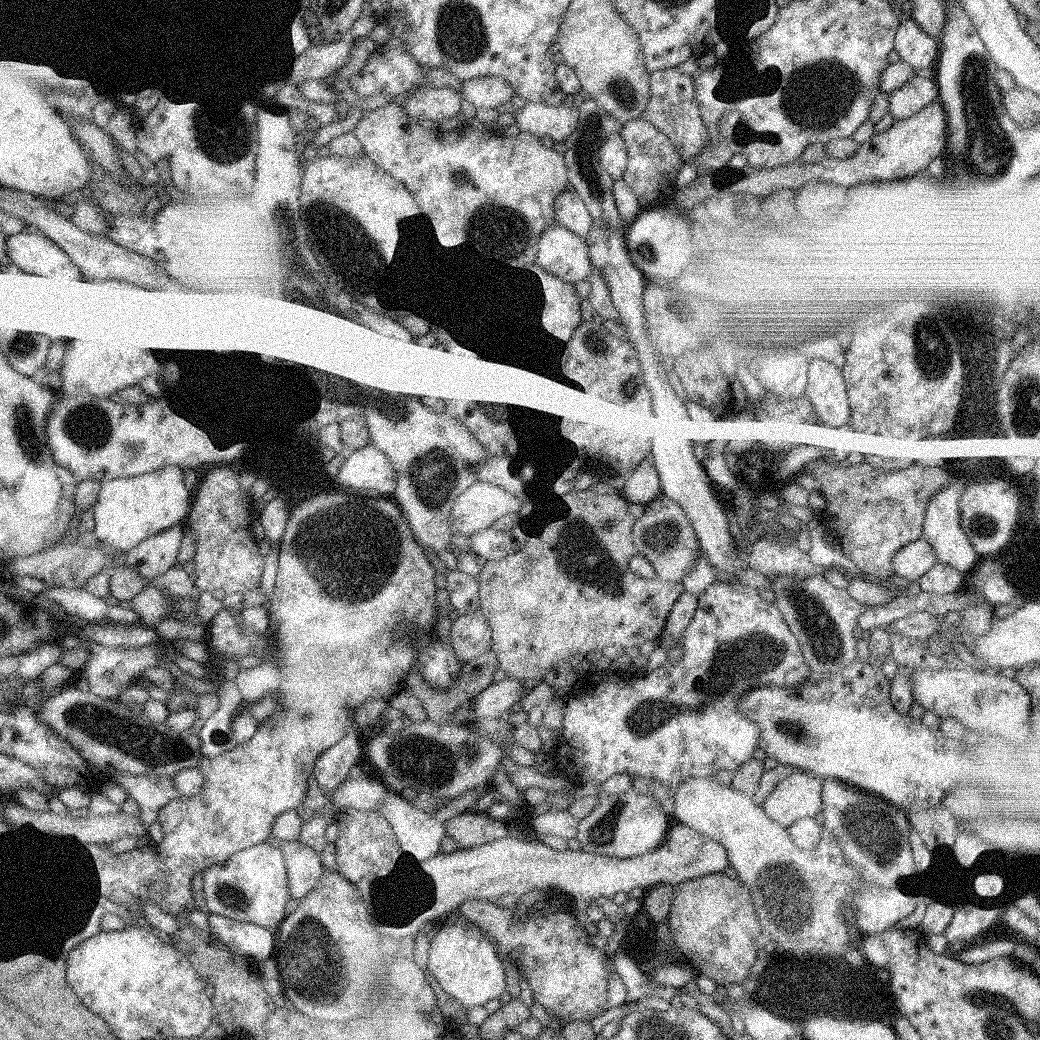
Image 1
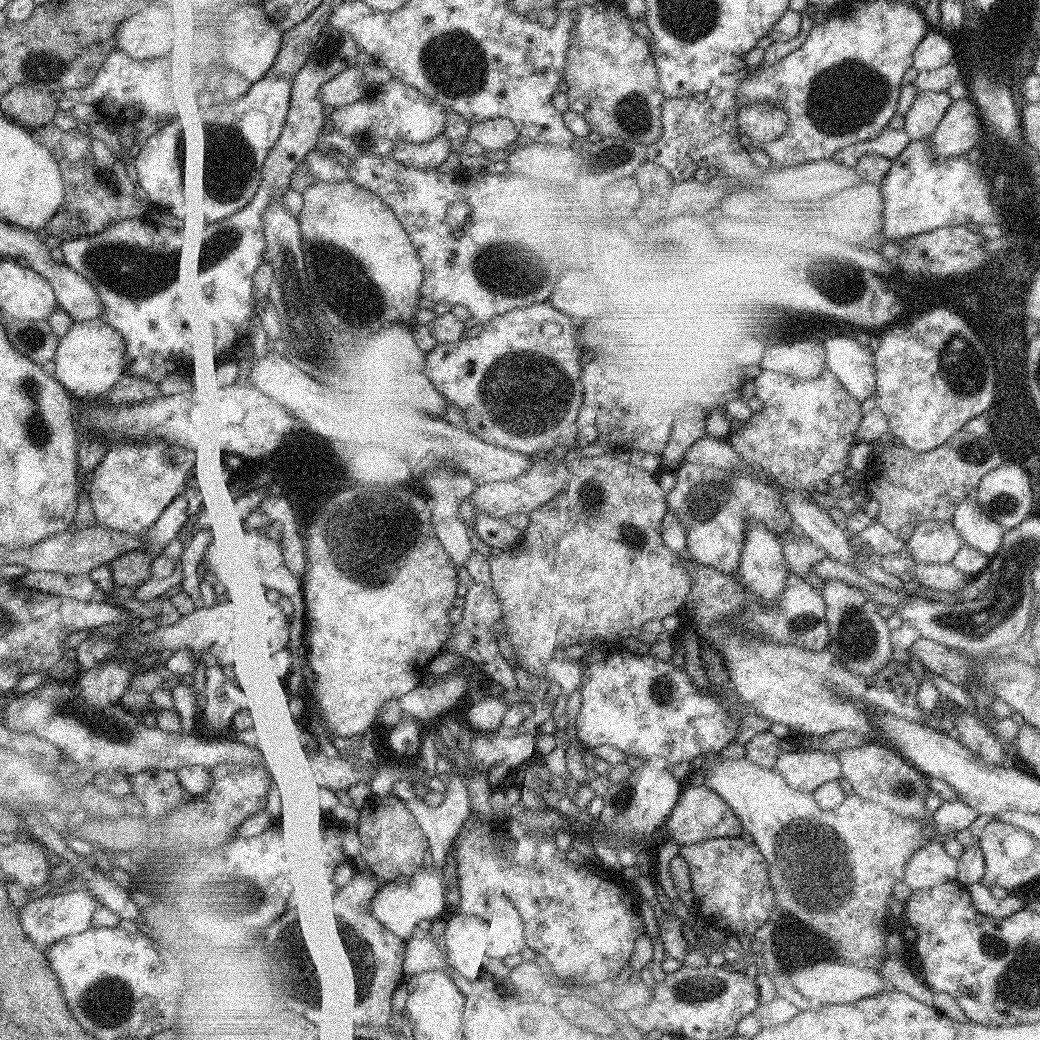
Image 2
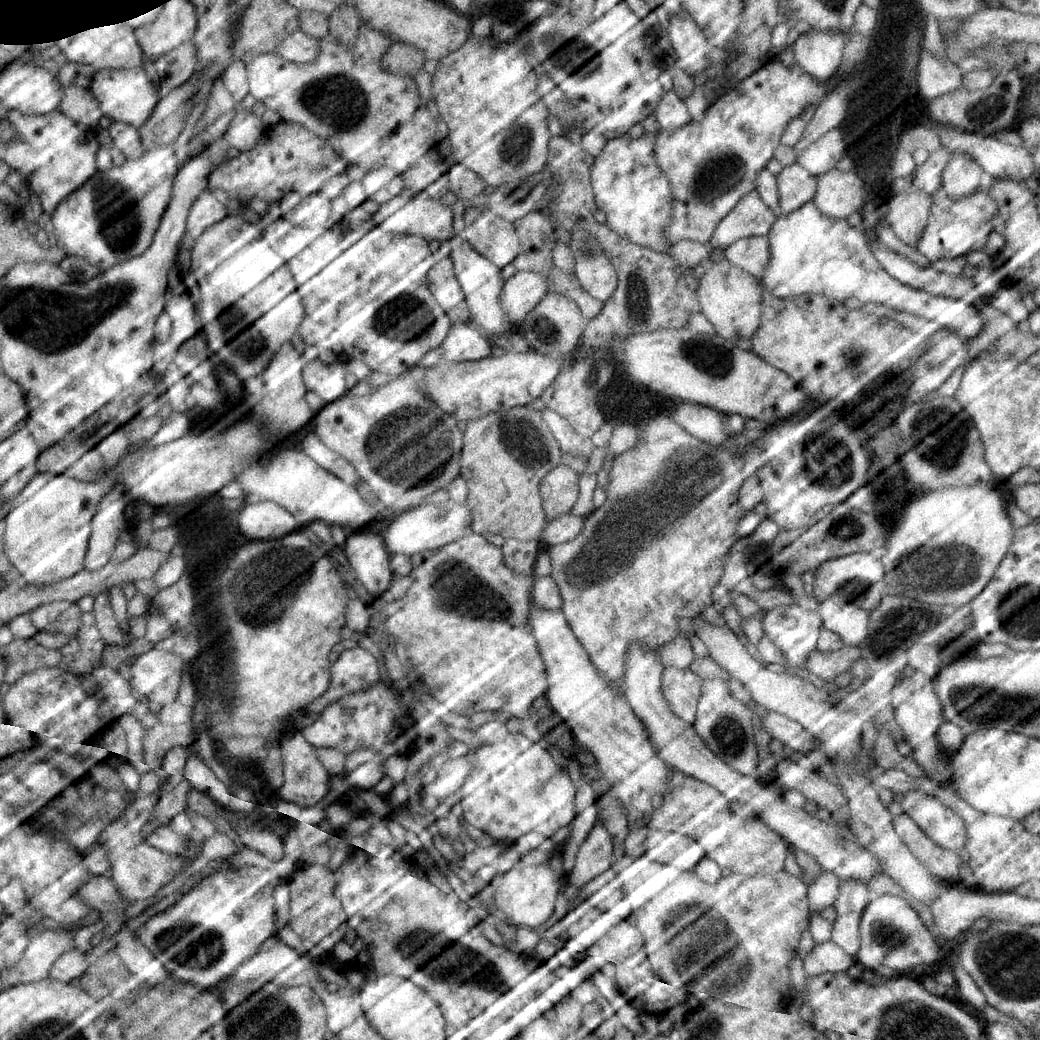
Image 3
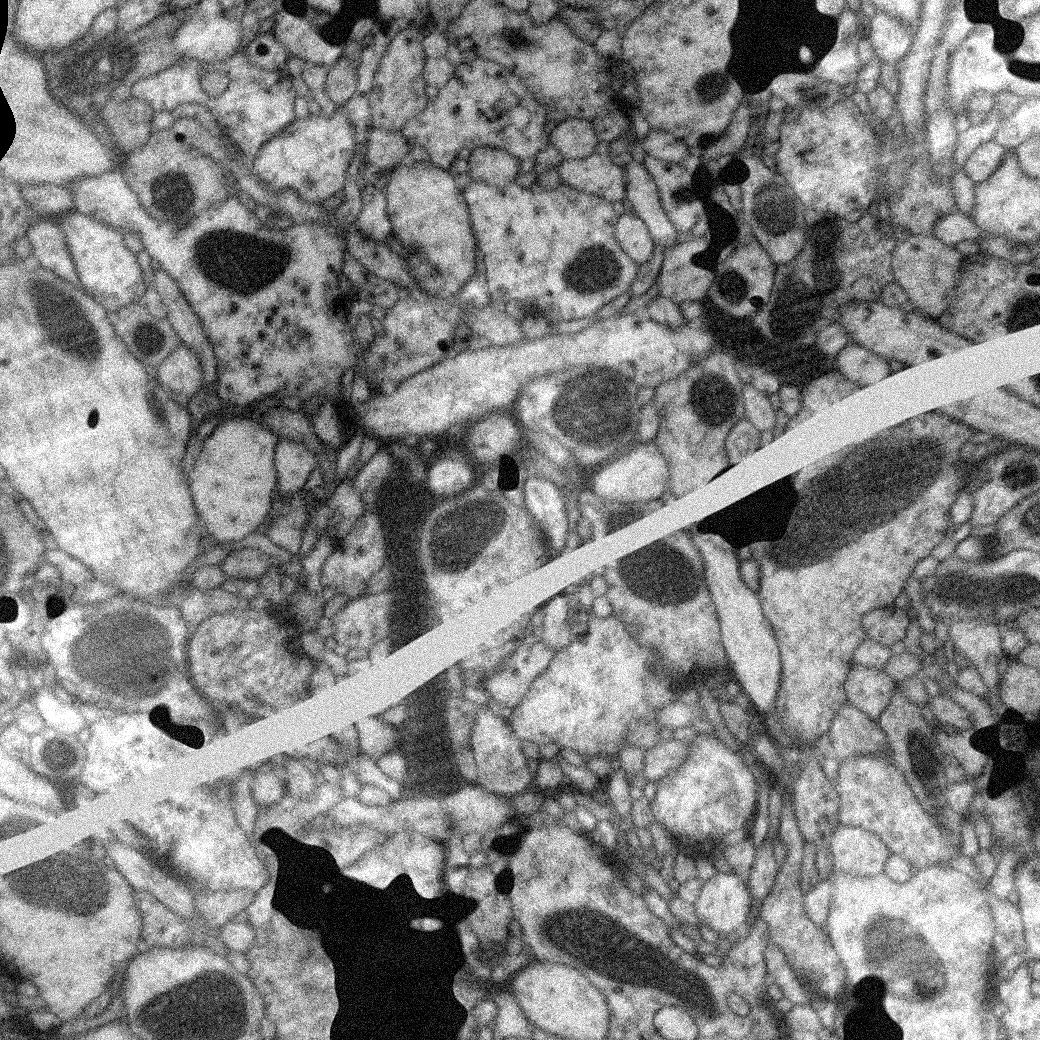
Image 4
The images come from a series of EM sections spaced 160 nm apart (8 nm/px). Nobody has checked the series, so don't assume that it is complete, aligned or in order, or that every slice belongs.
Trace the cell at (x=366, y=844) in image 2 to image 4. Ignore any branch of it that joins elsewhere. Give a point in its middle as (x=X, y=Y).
(x=486, y=909)

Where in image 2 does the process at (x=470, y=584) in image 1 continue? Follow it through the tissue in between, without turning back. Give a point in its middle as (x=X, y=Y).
(x=473, y=638)

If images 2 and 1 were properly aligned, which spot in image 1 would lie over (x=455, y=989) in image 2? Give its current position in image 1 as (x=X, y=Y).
(x=444, y=1004)

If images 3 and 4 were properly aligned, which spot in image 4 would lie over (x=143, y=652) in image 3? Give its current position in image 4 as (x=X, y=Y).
(x=318, y=601)

